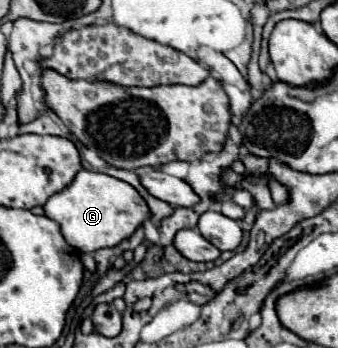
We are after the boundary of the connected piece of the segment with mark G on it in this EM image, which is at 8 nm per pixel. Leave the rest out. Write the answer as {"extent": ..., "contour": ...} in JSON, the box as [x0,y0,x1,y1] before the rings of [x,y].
{"extent":[43,169,151,253],"contour":[[[81,169],[67,189],[51,195],[43,205],[49,219],[61,225],[65,241],[83,253],[93,253],[103,247],[113,247],[127,239],[145,219],[151,217],[147,203],[141,195],[125,181],[111,175]]]}

